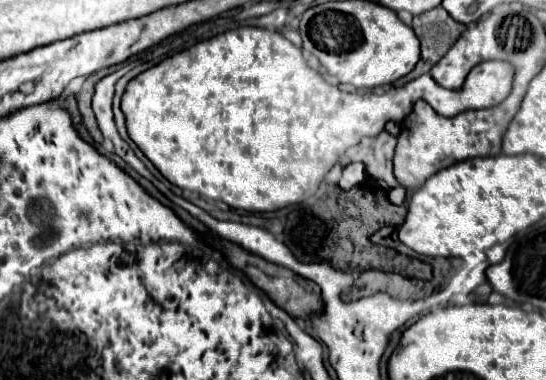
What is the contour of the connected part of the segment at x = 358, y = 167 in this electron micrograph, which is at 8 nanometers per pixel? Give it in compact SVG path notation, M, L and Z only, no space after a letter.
M355 162L355 164L349 164L347 168L343 168L343 176L339 180L339 186L343 190L349 190L357 184L363 184L365 180L369 180L369 174L365 172L365 164L363 162Z

